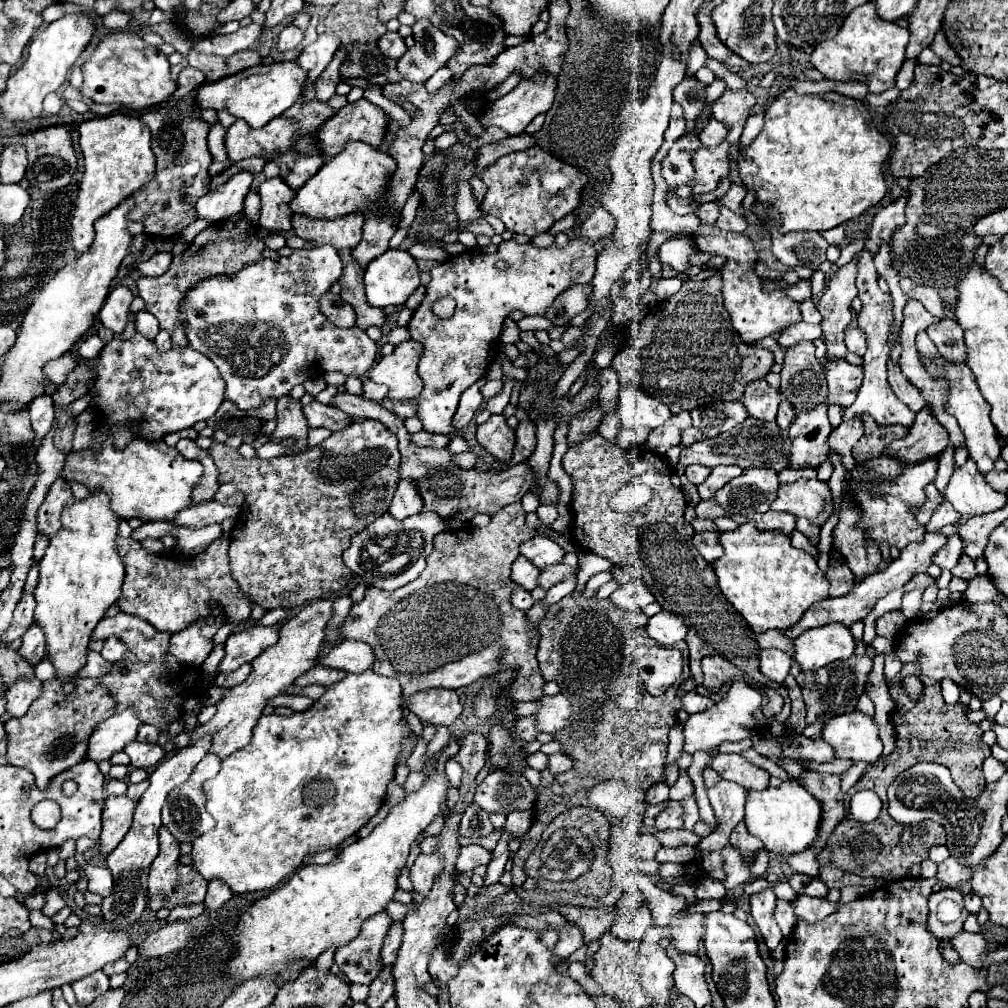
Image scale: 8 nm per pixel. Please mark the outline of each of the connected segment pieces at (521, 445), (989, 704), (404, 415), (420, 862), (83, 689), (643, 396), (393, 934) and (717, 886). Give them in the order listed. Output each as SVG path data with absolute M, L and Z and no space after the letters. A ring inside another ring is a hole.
M520 421L516 427L516 447L512 465L526 461L536 447L536 425L532 421Z
M993 695L987 701L983 702L983 709L990 721L994 721L995 712L998 712L1002 704L1001 699L997 695Z
M384 399L382 401L384 407L388 407L390 411L394 411L400 419L408 419L408 417L414 417L416 415L416 409L418 409L418 401L390 401L390 399Z
M420 853L410 869L414 891L428 895L432 889L432 883L442 871L444 871L444 857L440 857L440 853L430 853L430 855Z
M74 677L72 681L48 679L44 681L42 695L34 701L34 705L30 705L28 713L4 723L8 737L8 761L16 767L32 771L36 777L36 787L44 789L56 773L62 773L86 759L88 737L94 727L112 713L116 713L114 695L100 683L98 677ZM66 683L74 683L72 693L64 691Z
M624 385L618 393L618 415L622 427L660 427L672 417L670 407L636 385Z
M392 923L390 931L386 933L384 937L384 945L382 945L382 969L386 967L392 967L394 961L396 961L396 953L402 945L402 923Z
M708 877L708 879L704 879L698 885L696 895L698 895L698 899L708 899L708 897L720 897L720 899L724 899L726 897L726 889L724 889L724 885L720 881L712 881Z

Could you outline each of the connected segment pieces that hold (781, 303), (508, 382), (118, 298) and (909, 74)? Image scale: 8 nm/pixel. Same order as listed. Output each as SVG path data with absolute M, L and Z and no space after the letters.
M700 225L696 235L698 247L702 251L710 251L716 255L726 255L726 263L718 269L718 275L722 277L722 295L724 295L724 307L730 313L730 321L744 343L756 343L776 331L782 331L802 319L800 305L790 299L788 295L780 291L764 293L760 287L760 277L754 273L752 259L756 259L756 251L752 247L752 241L744 233L730 233L722 231L716 225Z
M504 379L502 391L500 391L496 397L488 399L486 409L488 409L490 413L494 413L494 415L502 415L504 409L506 409L506 405L508 405L508 399L510 399L510 393L512 393L514 385L516 385L516 379Z
M116 285L110 291L110 295L106 297L106 301L98 313L100 323L114 333L122 333L126 327L126 321L128 321L128 309L130 309L132 299L134 299L134 295L130 293L130 289L126 285Z
M918 59L905 60L896 77L896 87L902 91L907 89L914 77L914 67L918 64Z

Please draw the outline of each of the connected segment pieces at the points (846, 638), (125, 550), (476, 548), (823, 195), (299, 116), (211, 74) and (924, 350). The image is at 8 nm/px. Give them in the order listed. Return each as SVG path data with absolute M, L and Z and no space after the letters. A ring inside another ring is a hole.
M822 625L794 639L796 663L802 669L820 669L832 661L854 655L856 639L846 625Z
M118 537L116 543L118 543L118 555L120 555L120 559L126 567L126 577L124 577L124 583L122 583L122 597L116 601L118 607L124 613L136 615L136 617L148 621L158 631L164 631L164 633L170 633L170 635L186 629L188 625L192 625L198 619L210 617L212 615L210 601L216 601L218 607L222 609L222 613L226 617L224 623L242 623L242 621L250 619L252 599L248 597L248 593L244 593L240 589L240 585L234 581L234 577L230 573L230 567L228 567L228 541L226 539L220 537L204 553L200 553L196 557L190 557L190 559L180 559L180 561L164 557L164 555L148 553L134 539L120 539Z
M516 501L492 515L492 521L482 529L464 527L458 531L436 535L434 551L430 553L422 575L392 593L378 587L368 587L364 599L352 605L346 621L340 625L340 639L368 643L376 657L374 671L398 679L404 689L406 703L418 691L432 687L458 689L508 669L516 671L516 679L508 692L508 699L525 702L538 700L544 695L545 683L536 661L534 641L538 637L538 629L534 631L526 615L510 603L512 591L516 587L510 579L510 565L520 555L520 543L536 535L536 531L524 523L524 517L526 511L522 509L520 501Z
M794 89L782 91L766 109L764 127L738 159L742 183L756 191L756 199L774 205L782 215L780 233L826 231L858 217L886 195L884 161L890 155L890 139L876 129L872 113L856 99L840 93L800 95Z
M334 95L330 99L330 103L320 103L318 99L314 101L308 101L304 103L302 99L296 101L296 105L292 105L288 109L288 113L284 113L282 117L276 117L272 119L268 125L260 127L260 129L252 129L246 121L242 119L236 119L236 123L232 123L228 129L226 129L226 137L224 137L224 147L226 147L226 153L228 153L228 159L230 163L236 163L236 161L242 161L246 157L264 157L264 159L272 159L276 151L280 151L280 157L278 157L278 165L280 165L280 177L292 187L292 189L298 189L300 185L304 185L314 173L316 169L320 169L320 165L324 163L324 157L320 157L318 149L316 149L316 139L314 139L314 131L328 119L332 117L338 109L342 109L346 105L346 97L340 97L340 95ZM292 139L294 139L294 145L296 145L296 151L292 153L290 145L292 145Z
M190 47L186 51L186 59L188 59L188 65L200 69L206 75L206 81L218 81L218 79L234 75L246 67L258 65L262 61L262 57L252 51L240 51L240 53L224 59L218 55L204 55L204 53L196 51L194 47Z
M921 331L917 334L915 343L922 360L935 361L937 359L942 359L944 361L944 364L951 363L950 361L940 356L936 346L928 337L926 331Z

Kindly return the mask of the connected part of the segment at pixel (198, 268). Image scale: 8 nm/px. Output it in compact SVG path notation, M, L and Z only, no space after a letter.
M236 213L236 217L218 221L210 227L206 227L202 233L198 233L192 241L192 245L180 253L174 255L170 269L160 277L142 277L136 281L138 295L144 299L146 309L158 319L160 327L166 329L172 337L172 345L184 347L188 345L184 323L180 323L180 299L196 281L204 281L204 277L216 277L216 275L232 275L244 269L244 265L252 261L260 261L262 253L266 249L264 239L258 237L258 229L254 223L248 221L246 213Z

